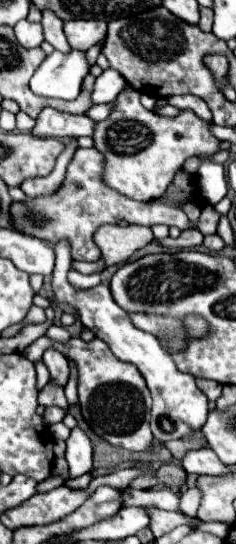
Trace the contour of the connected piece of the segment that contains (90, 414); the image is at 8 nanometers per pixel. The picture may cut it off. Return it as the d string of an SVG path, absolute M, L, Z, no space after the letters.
M42 336L25 348L23 356L27 356L35 363L42 359L43 353L50 347L65 354L69 360L73 360L79 370L79 386L77 386L79 406L91 430L113 446L131 448L135 452L149 450L153 444L153 434L149 430L147 416L151 416L152 398L139 370L133 364L127 364L115 358L113 352L107 348L107 344L97 338L89 342L71 338L69 342L62 344Z

